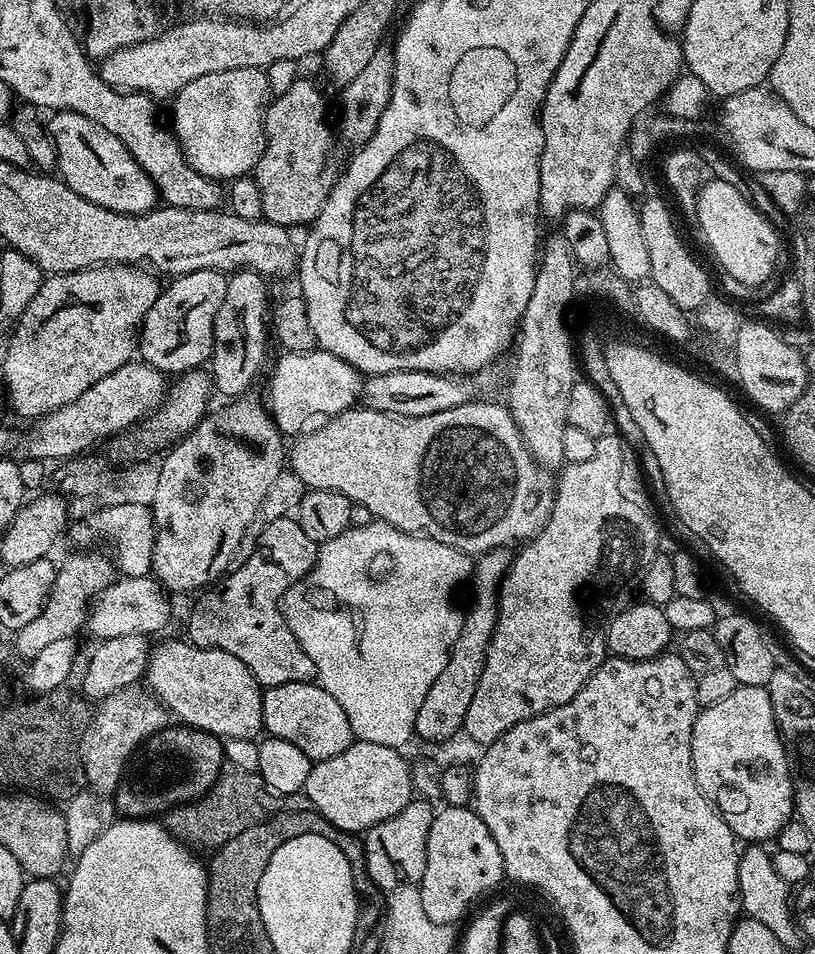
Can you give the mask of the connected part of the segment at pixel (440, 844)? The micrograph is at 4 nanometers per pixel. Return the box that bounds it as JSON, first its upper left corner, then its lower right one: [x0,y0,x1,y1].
[418,807,505,925]

